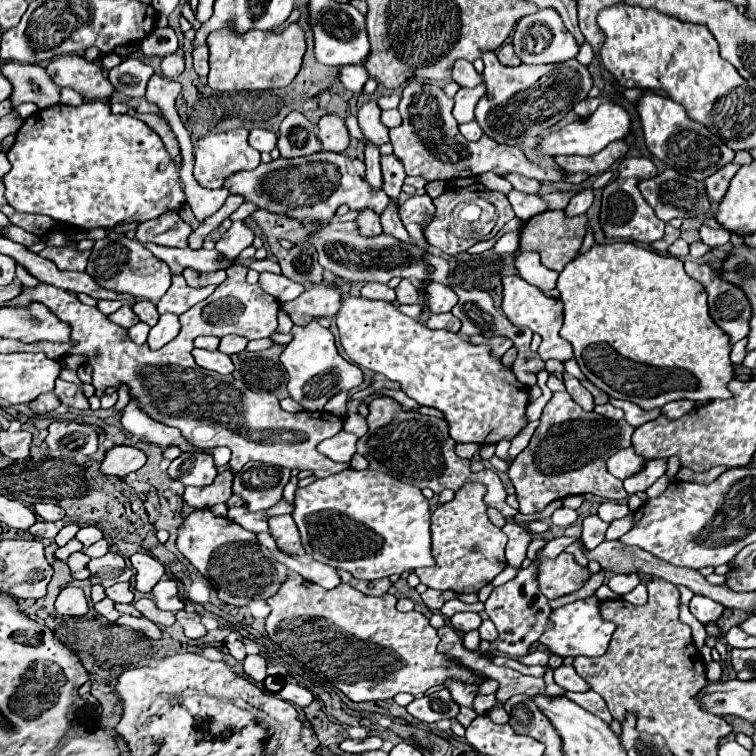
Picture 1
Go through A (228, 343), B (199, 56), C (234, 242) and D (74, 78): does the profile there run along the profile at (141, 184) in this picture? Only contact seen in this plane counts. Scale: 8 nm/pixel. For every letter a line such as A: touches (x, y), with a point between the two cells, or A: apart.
A: apart
B: apart
C: apart
D: touches (95, 99)

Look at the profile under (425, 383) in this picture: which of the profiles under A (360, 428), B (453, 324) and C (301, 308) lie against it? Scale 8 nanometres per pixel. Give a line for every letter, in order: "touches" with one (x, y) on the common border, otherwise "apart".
A: apart
B: touches (440, 329)
C: touches (341, 303)

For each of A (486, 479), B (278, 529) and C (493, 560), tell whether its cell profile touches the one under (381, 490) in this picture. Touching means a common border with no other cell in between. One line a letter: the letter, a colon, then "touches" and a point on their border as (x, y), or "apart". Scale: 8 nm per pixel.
A: touches (395, 478)
B: touches (299, 533)
C: touches (429, 546)

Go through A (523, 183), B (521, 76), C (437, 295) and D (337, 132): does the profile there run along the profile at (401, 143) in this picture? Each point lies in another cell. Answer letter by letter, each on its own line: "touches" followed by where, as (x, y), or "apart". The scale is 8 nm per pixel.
A: touches (525, 176)
B: touches (498, 142)
C: apart
D: apart

